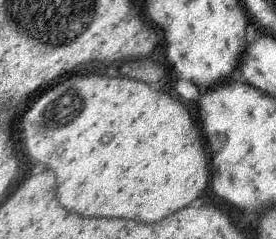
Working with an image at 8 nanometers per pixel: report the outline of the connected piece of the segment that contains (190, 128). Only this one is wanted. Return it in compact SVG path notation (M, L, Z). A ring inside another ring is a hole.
M91 73L91 75L75 75L67 81L63 81L61 85L57 85L57 89L47 91L35 105L33 109L27 113L25 119L25 135L27 135L27 149L29 149L29 157L35 161L43 163L48 169L57 172L59 197L61 203L81 215L89 215L89 217L129 217L129 219L139 219L139 221L147 221L147 223L157 223L163 221L165 217L189 207L191 203L195 203L207 189L209 183L212 183L214 175L212 169L212 155L207 149L205 143L205 135L203 129L199 127L199 123L195 121L195 115L185 107L185 103L181 103L179 99L175 99L173 95L165 93L165 91L155 91L150 83L143 83L138 79L121 76L118 73Z

